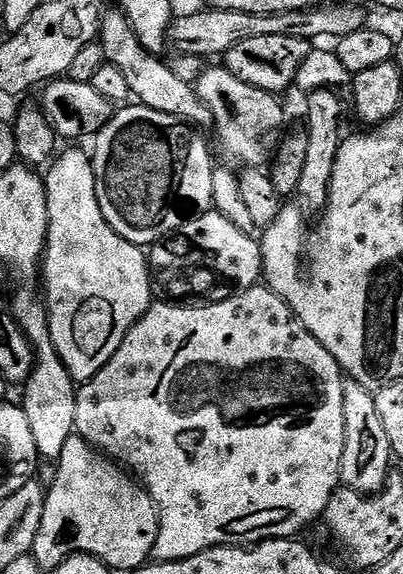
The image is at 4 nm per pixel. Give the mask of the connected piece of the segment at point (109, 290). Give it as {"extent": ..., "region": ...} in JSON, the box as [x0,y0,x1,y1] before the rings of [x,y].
{"extent":[41,149,153,383],"region":[[[71,149],[68,153],[62,153],[60,152],[52,160],[45,173],[47,182],[47,247],[43,251],[43,260],[41,262],[41,285],[43,281],[44,286],[42,285],[42,288],[45,290],[49,331],[51,332],[57,355],[61,355],[61,359],[65,363],[65,367],[72,379],[77,383],[82,383],[93,379],[93,375],[97,375],[97,371],[101,371],[101,367],[105,367],[105,363],[109,363],[109,359],[113,359],[113,355],[117,351],[117,347],[121,347],[125,335],[129,335],[132,327],[143,318],[144,311],[151,308],[153,304],[153,298],[151,298],[153,270],[149,264],[148,254],[140,246],[129,243],[124,237],[117,235],[117,231],[113,231],[113,227],[105,219],[105,215],[101,211],[101,203],[97,199],[97,191],[95,190],[94,160],[88,154],[86,157],[79,149]]]}

